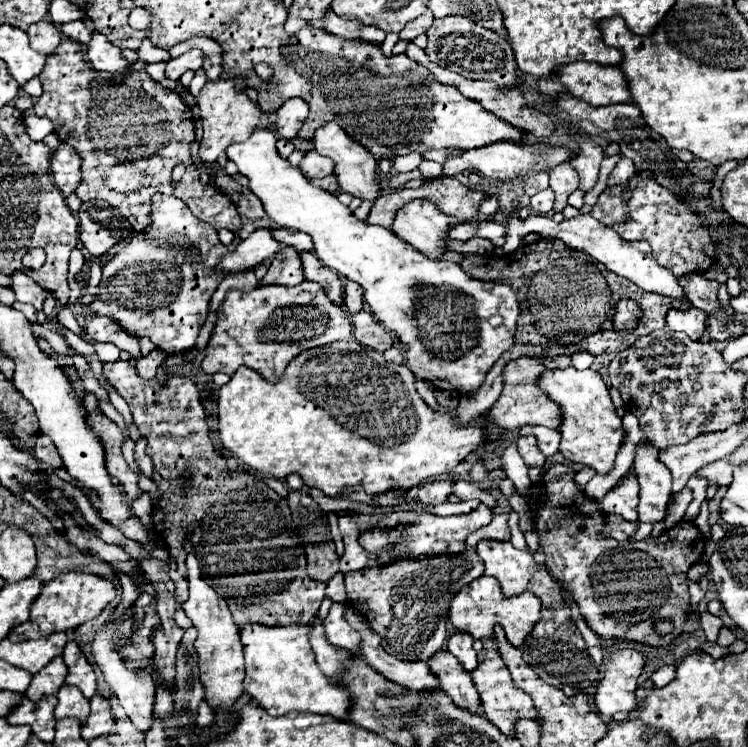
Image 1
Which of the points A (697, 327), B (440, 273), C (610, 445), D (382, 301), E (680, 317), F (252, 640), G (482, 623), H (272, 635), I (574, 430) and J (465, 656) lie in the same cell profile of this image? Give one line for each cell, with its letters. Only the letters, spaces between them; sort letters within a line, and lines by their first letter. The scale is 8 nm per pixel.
A E
B D
C I
F H
G
J

